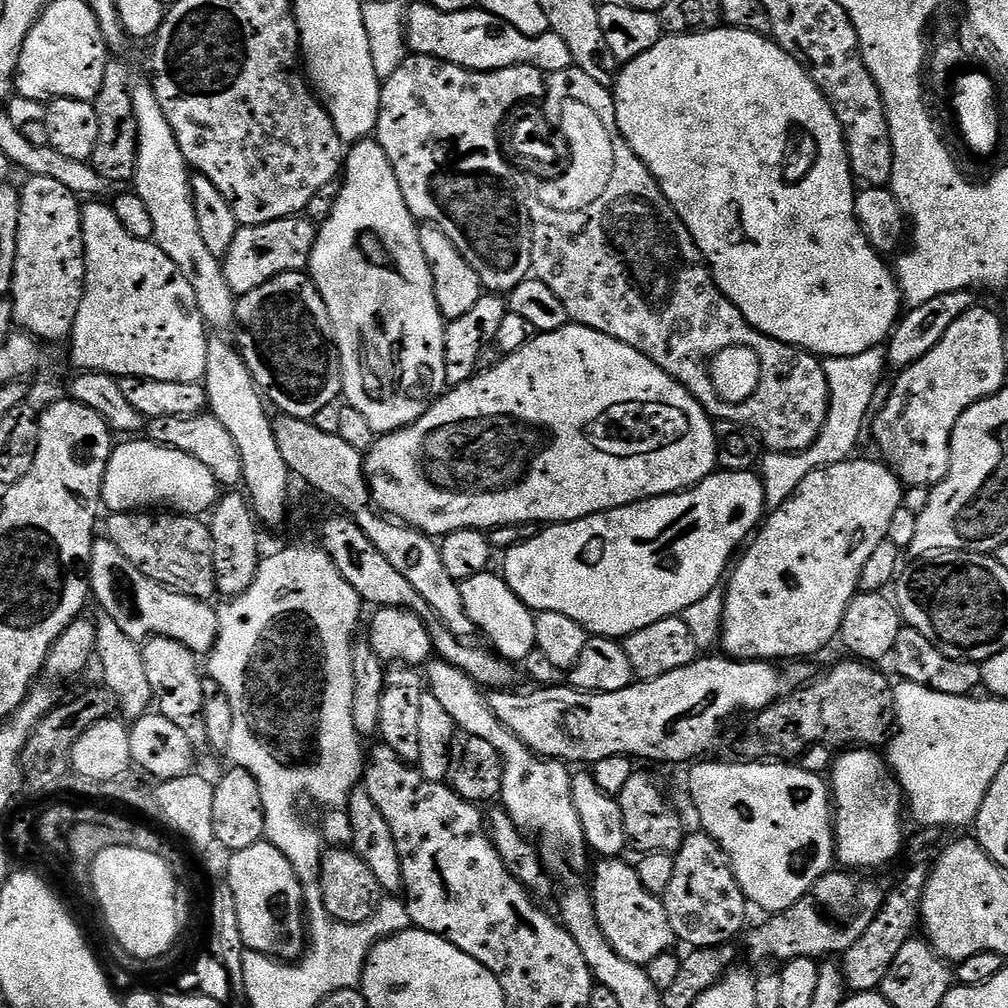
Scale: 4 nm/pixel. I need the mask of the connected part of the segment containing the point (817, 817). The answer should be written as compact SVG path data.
M708 760L696 762L687 769L688 772L688 792L692 795L692 804L696 807L696 812L700 815L699 827L708 835L719 842L722 850L728 856L728 863L732 865L732 872L738 878L738 886L744 891L744 897L749 905L765 908L765 913L775 914L785 912L798 898L802 898L822 878L826 873L833 871L836 860L836 833L834 831L834 801L830 795L829 785L823 775L815 772L807 772L801 766L792 762L743 762L744 764L723 764L720 760Z

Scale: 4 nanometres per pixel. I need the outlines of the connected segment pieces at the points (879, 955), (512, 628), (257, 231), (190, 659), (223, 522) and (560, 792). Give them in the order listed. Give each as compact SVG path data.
M926 863L916 864L900 881L896 884L896 889L889 891L884 897L884 905L880 907L880 913L870 922L870 927L866 929L866 934L854 942L842 953L842 971L845 985L853 993L877 991L886 978L886 970L898 958L898 950L906 946L908 940L913 939L915 930L921 923L920 919L920 899L924 897L924 891L928 885L928 874L930 868Z
M489 570L482 574L474 574L474 578L459 581L462 590L462 606L466 606L466 614L470 622L482 633L483 639L505 660L522 662L536 647L536 618L533 609L520 601L518 594L510 590L503 575Z
M304 219L279 220L253 228L237 227L234 242L230 242L230 250L222 258L226 282L233 294L245 296L250 290L270 282L270 278L287 272L304 272L308 268L318 228Z
M154 636L143 641L140 652L159 715L170 718L170 722L174 722L174 726L178 726L178 730L182 730L182 734L190 738L193 749L207 749L206 722L202 714L204 705L202 682L205 677L202 675L201 665L200 668L196 665L197 653L182 646L182 642L174 642L174 638L162 638L161 636Z
M240 490L229 491L217 499L216 507L211 509L211 516L212 520L207 521L207 526L212 535L217 593L221 597L224 595L224 598L246 594L258 574L262 559L259 532L261 529L258 527L256 513L252 510L249 497Z
M433 658L428 661L426 671L427 687L434 698L438 698L446 714L450 714L457 729L463 735L483 738L485 742L490 742L490 746L494 746L494 750L498 750L504 763L502 790L499 795L499 799L504 800L503 811L508 813L508 817L521 832L538 841L538 851L545 869L553 877L561 876L564 880L570 879L572 872L586 871L590 849L584 843L582 822L574 806L573 773L569 765L536 755L510 729L502 726L502 722L494 718L494 710L490 710L487 695L480 685L473 682L465 672L458 670L458 666Z

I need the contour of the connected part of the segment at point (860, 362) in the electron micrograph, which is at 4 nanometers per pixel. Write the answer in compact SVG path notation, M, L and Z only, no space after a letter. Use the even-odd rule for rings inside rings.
M878 347L853 356L834 356L825 359L823 366L832 397L828 417L818 438L805 452L768 452L758 465L758 475L764 481L764 493L773 509L781 508L792 497L806 474L814 474L814 470L847 460L855 453L852 451L855 450L860 435L863 432L865 435L868 411L871 410L872 403L876 400L876 391L884 380L886 352L883 347Z

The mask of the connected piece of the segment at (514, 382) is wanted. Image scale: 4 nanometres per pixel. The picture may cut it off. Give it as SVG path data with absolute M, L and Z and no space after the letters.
M571 322L562 330L533 336L526 346L522 346L522 350L507 353L501 364L492 370L477 372L457 388L448 388L415 424L399 428L397 432L383 433L364 456L364 476L368 479L372 504L381 513L433 538L443 538L451 532L467 528L491 530L507 524L569 524L578 518L609 512L646 498L684 492L695 484L701 484L717 468L716 426L708 411L680 383L670 378L670 374L666 374L654 361L626 342L618 342L598 330Z

